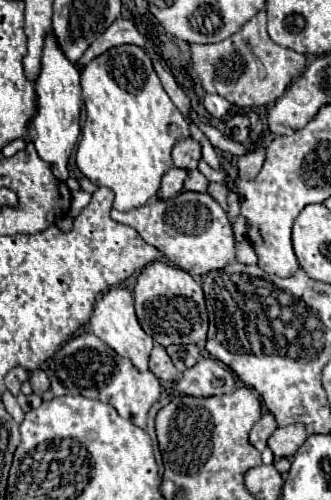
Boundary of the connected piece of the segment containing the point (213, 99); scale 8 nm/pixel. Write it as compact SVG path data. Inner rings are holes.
M206 94L204 96L204 108L214 116L214 118L224 118L232 112L232 104L228 100L224 100L218 94Z

